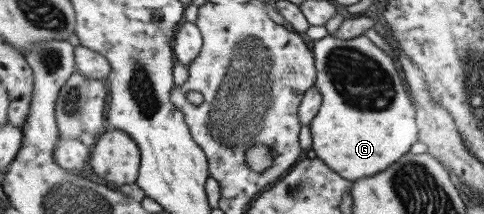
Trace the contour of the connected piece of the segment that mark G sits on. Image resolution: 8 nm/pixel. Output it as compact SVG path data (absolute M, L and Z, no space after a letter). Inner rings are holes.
M364 34L357 35L355 38L349 40L341 40L335 38L331 35L326 35L323 38L313 41L313 46L311 46L312 57L314 60L314 67L316 70L314 87L316 91L320 94L320 105L317 109L317 114L313 116L313 120L308 125L311 134L311 147L316 158L323 161L335 175L341 176L343 179L351 182L355 180L361 180L363 178L369 178L369 176L375 176L379 172L384 171L391 163L403 155L409 152L410 146L417 142L417 126L415 126L415 110L412 105L412 100L407 93L407 88L405 82L401 80L399 72L393 67L393 62L395 59L387 56L385 49L378 47L373 42L371 42Z

